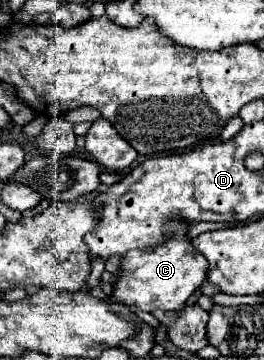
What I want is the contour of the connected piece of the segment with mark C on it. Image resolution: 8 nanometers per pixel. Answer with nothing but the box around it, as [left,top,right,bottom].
[113,221,209,311]

